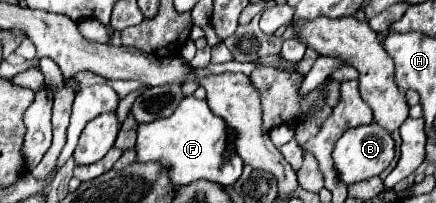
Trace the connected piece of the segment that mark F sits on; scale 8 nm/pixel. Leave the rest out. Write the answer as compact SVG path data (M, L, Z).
M194 95L184 97L178 109L164 119L138 125L136 161L138 163L160 163L174 185L188 185L196 179L208 179L218 185L234 185L242 175L242 159L234 155L228 163L222 161L226 147L226 121L214 115L206 101L198 101Z

